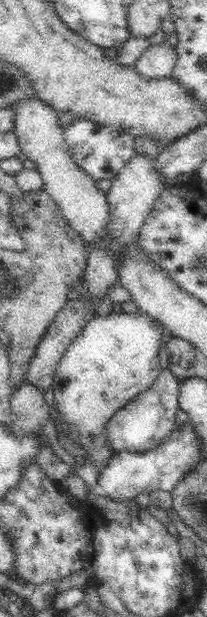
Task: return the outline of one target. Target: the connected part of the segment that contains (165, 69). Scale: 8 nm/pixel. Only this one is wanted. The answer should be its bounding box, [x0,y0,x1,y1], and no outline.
[134,42,178,78]

